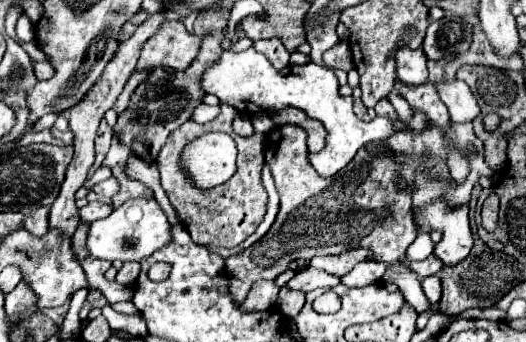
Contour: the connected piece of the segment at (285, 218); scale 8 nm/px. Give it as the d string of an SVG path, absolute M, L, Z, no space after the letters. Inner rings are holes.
M284 125L276 127L268 139L266 139L266 163L272 169L276 189L280 193L280 211L270 227L270 231L252 247L248 247L244 253L232 255L226 259L226 271L230 275L230 293L242 303L248 295L248 289L258 281L258 279L276 279L280 273L288 269L288 263L296 259L306 259L316 255L338 255L348 249L370 249L374 257L386 265L394 263L406 263L406 249L408 245L418 237L416 233L416 223L412 217L412 191L416 187L416 169L408 165L408 155L398 153L390 149L388 155L378 153L372 155L368 153L366 147L362 147L356 157L342 169L342 173L334 177L320 177L314 167L308 161L308 147L306 147L306 133L304 129L296 125ZM268 147L274 147L270 159L268 159ZM398 183L404 183L406 187L400 189Z

